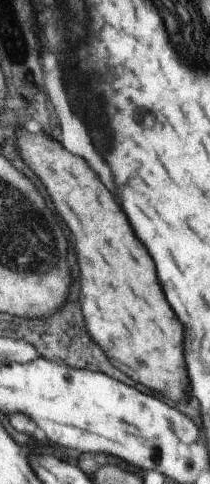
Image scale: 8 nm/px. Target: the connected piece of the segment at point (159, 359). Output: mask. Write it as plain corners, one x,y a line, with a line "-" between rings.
23,131
17,145
23,161
43,181
57,213
77,239
81,307
87,331
99,343
115,343
105,345
109,349
103,351
117,363
117,369
167,399
187,401
185,385
189,381
183,359
183,327
163,295
153,259
135,237
123,209
119,213
115,197
83,159
65,151
45,133
29,135

